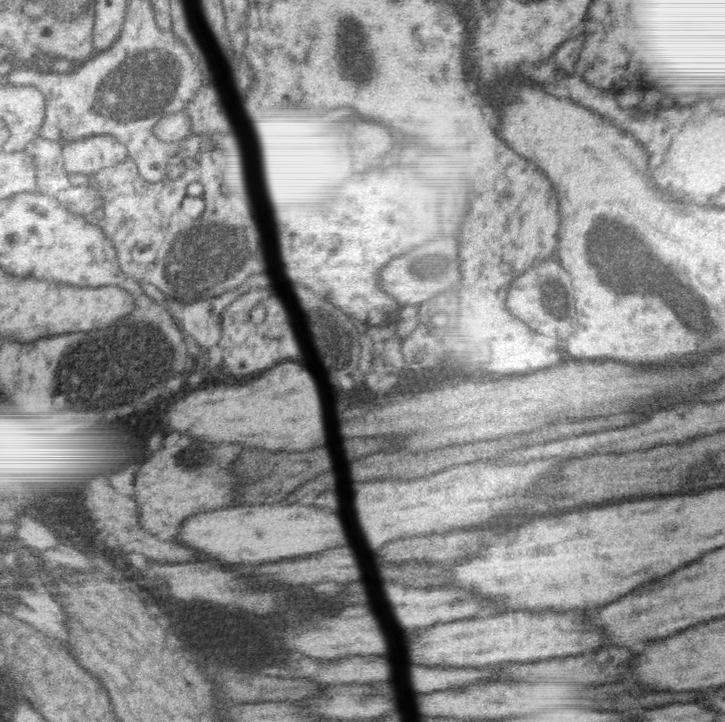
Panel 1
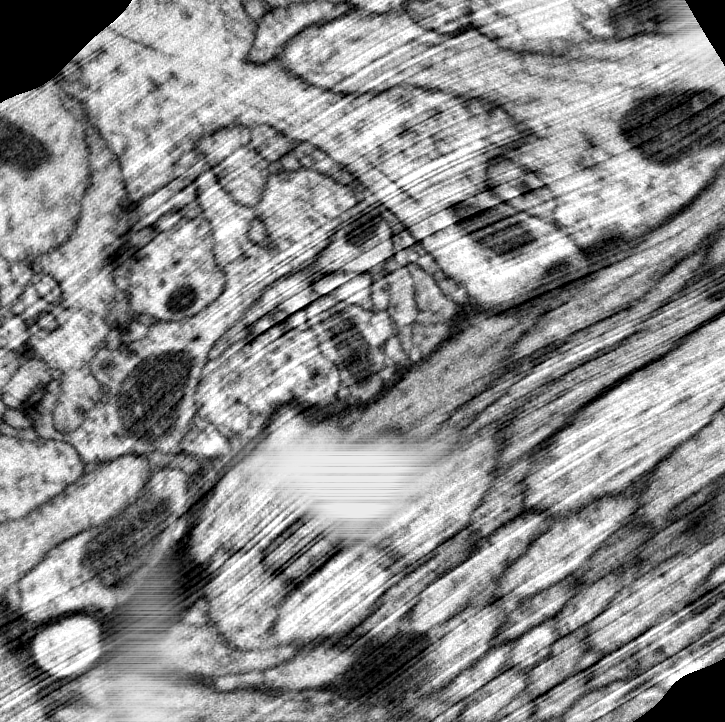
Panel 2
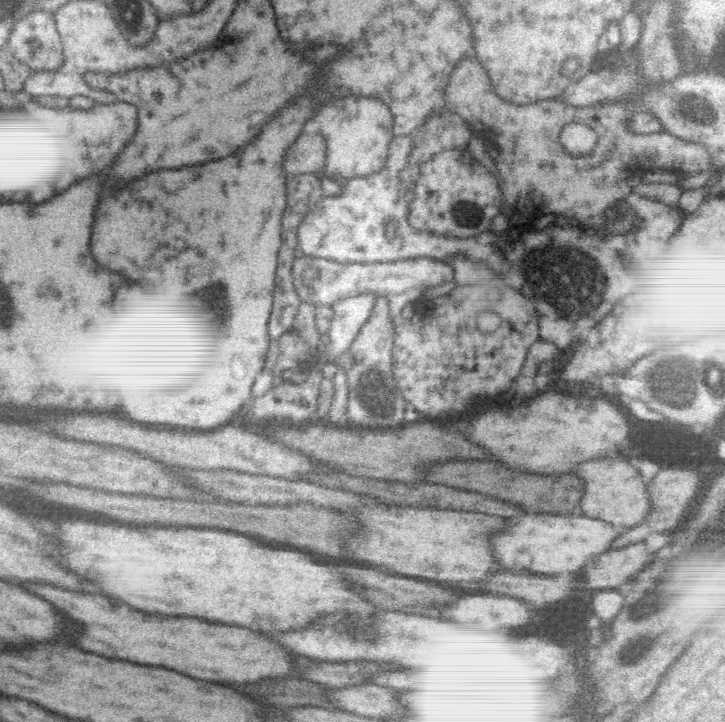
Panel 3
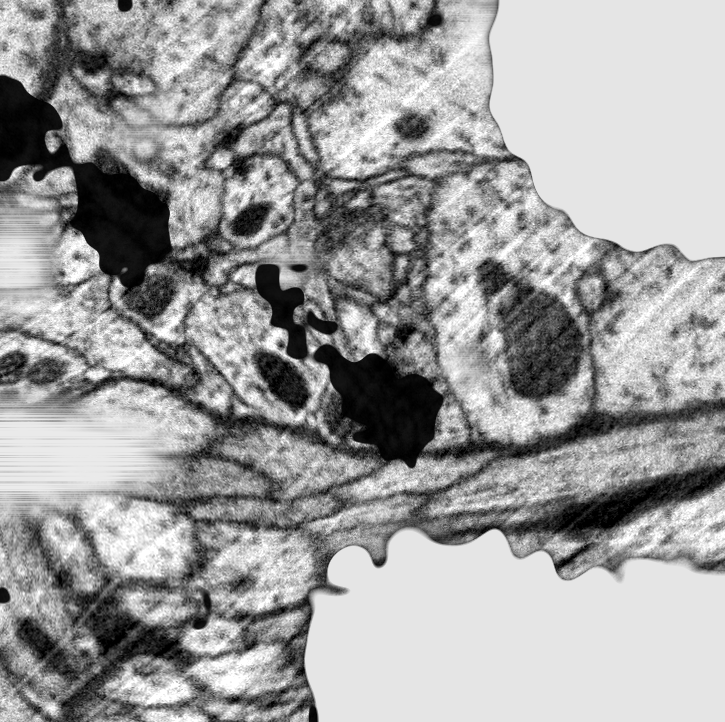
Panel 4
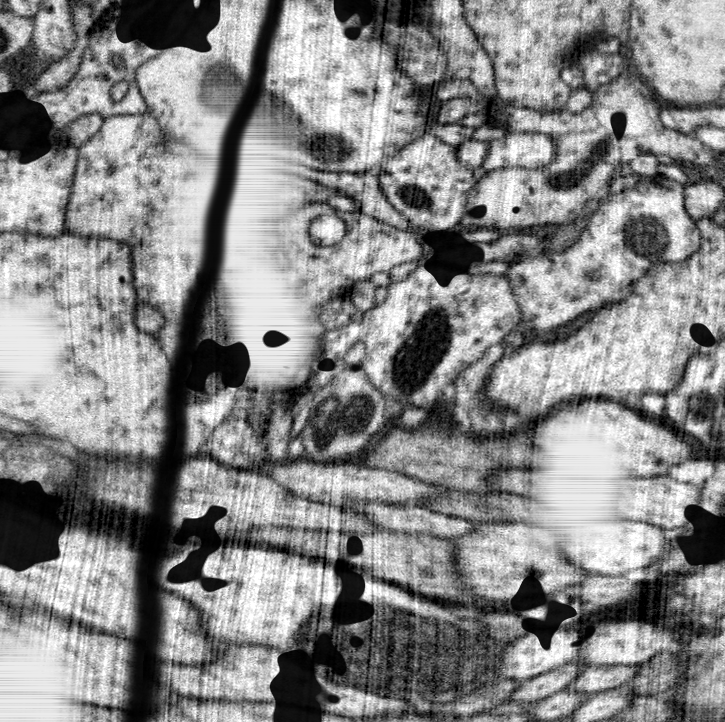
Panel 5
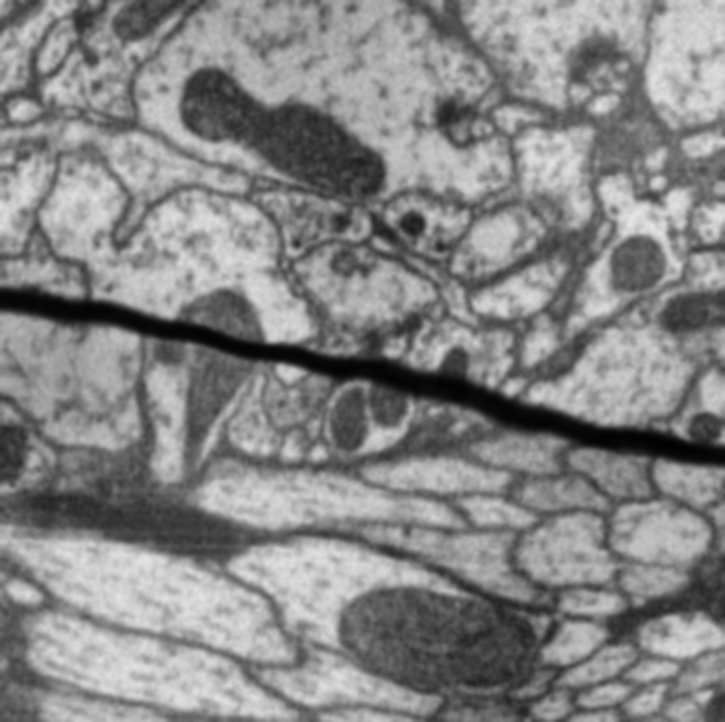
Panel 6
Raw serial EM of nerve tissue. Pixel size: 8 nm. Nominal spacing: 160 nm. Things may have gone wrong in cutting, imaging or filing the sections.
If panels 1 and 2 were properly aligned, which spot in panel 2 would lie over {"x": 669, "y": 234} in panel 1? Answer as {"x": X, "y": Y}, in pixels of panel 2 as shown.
{"x": 572, "y": 79}

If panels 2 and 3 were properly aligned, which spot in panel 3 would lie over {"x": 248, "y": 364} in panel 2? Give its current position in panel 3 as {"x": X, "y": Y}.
{"x": 470, "y": 316}

